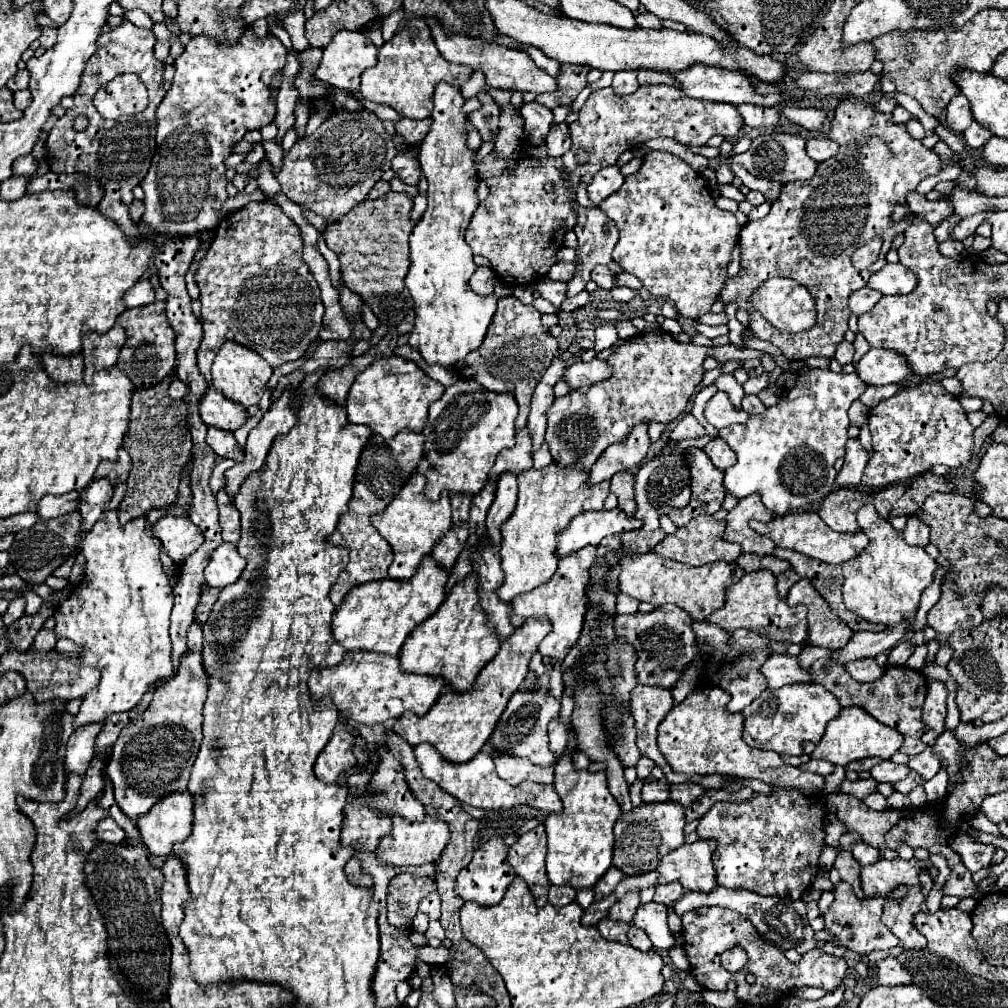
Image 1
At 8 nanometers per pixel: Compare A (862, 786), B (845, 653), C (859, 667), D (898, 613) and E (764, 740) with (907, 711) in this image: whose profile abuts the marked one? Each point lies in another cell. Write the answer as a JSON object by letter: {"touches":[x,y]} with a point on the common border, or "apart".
{"A":"apart","B":{"touches":[837,663]},"C":{"touches":[861,681]},"D":"apart","E":{"touches":[829,692]}}

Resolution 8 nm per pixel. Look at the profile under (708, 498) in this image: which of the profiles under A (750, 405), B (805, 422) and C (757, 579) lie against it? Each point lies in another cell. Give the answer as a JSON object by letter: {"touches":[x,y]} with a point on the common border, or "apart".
{"A":"apart","B":{"touches":[722,483]},"C":"apart"}

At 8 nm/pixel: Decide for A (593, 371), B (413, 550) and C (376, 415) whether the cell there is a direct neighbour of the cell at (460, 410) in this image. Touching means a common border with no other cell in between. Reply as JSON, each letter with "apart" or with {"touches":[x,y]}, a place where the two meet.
{"A":"apart","B":{"touches":[425,493]},"C":{"touches":[428,409]}}

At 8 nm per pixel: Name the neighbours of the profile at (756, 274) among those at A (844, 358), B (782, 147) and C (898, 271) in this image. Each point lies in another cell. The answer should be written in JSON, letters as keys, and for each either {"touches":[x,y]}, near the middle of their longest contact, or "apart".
{"A":{"touches":[837,347]},"B":{"touches":[803,180]},"C":{"touches":[874,272]}}

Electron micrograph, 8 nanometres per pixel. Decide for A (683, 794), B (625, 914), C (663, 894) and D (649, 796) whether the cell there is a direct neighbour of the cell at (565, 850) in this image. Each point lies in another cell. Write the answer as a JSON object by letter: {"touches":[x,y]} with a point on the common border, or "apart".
{"A":"apart","B":"apart","C":"apart","D":"apart"}

